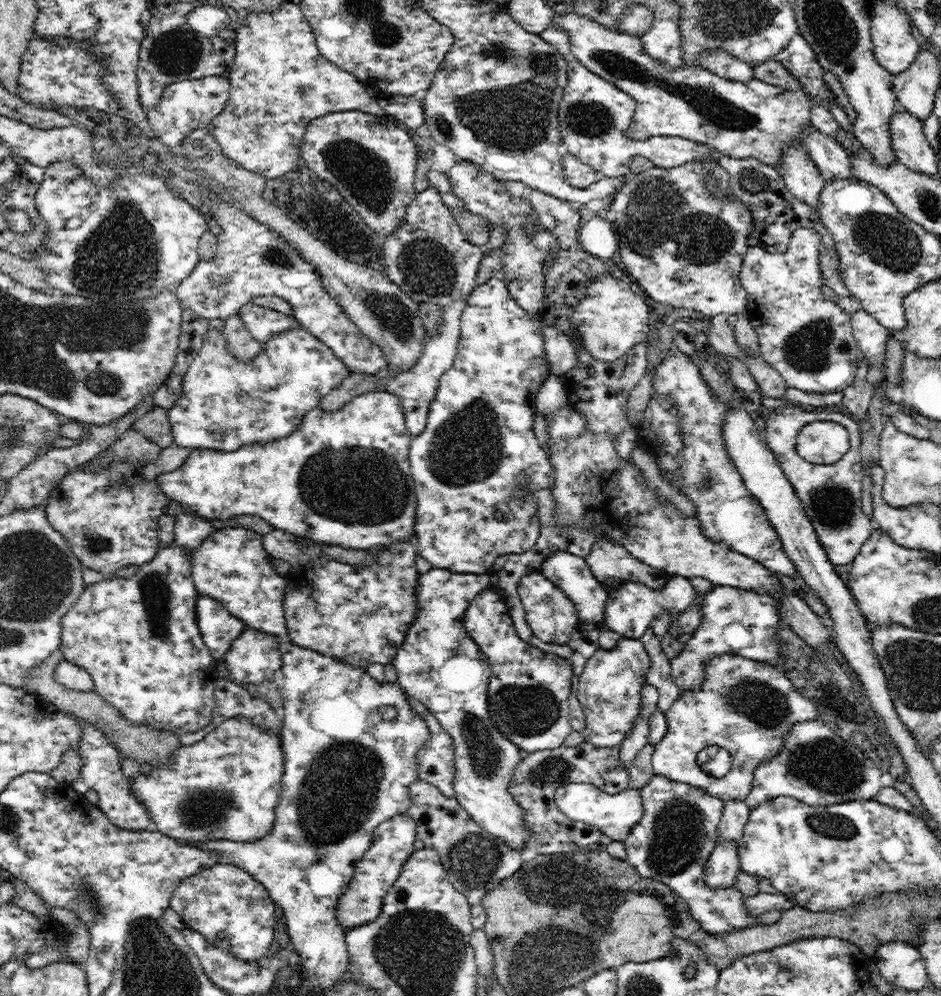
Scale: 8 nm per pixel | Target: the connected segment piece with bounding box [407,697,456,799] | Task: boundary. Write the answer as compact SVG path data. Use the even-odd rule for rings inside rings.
M408 697L409 705L424 719L428 725L429 737L425 743L416 752L416 763L418 763L418 777L439 790L448 798L455 798L454 776L456 776L456 769L454 769L453 762L453 742L450 735L441 727L439 720L422 704L417 698Z

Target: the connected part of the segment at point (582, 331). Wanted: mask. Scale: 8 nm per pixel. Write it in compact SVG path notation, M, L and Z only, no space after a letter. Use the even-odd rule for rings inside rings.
M604 274L592 280L586 297L572 314L570 323L578 328L578 343L590 353L592 359L611 363L620 359L638 343L647 343L649 318L653 308L648 299L641 298L631 289L620 289L614 276Z

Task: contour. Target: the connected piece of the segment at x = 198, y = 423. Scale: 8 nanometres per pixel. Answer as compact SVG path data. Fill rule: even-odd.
M210 328L203 334L200 353L184 374L180 400L166 410L174 443L184 448L234 452L246 444L266 444L284 438L300 427L306 412L318 407L324 396L351 374L342 360L306 329L279 332L265 343L261 344L262 352L246 362L229 352L223 330Z

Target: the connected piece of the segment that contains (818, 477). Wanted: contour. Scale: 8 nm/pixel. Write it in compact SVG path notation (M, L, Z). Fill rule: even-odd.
M786 401L782 408L777 408L766 416L765 438L769 447L774 451L776 458L780 461L780 466L788 480L792 483L797 497L801 500L802 506L806 511L807 517L810 519L814 530L816 531L818 540L822 548L828 555L828 560L834 566L847 565L854 561L854 557L860 552L862 545L870 538L873 527L877 527L873 519L870 519L864 510L862 510L862 465L860 456L861 445L861 428L859 423L853 416L847 416L840 412L808 412L803 410L797 404L788 405ZM815 421L833 421L845 427L848 430L850 442L849 449L838 462L832 464L814 464L802 458L796 450L796 438L800 434L800 430L808 424Z

